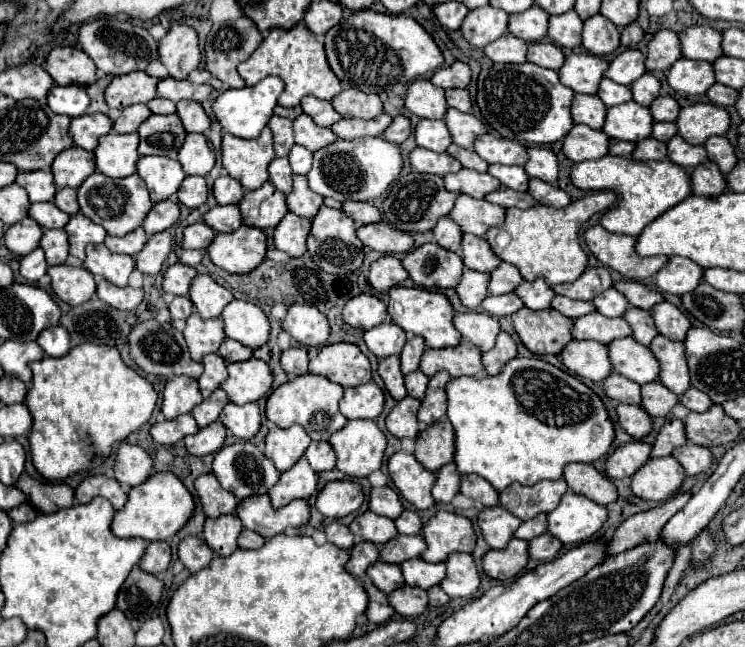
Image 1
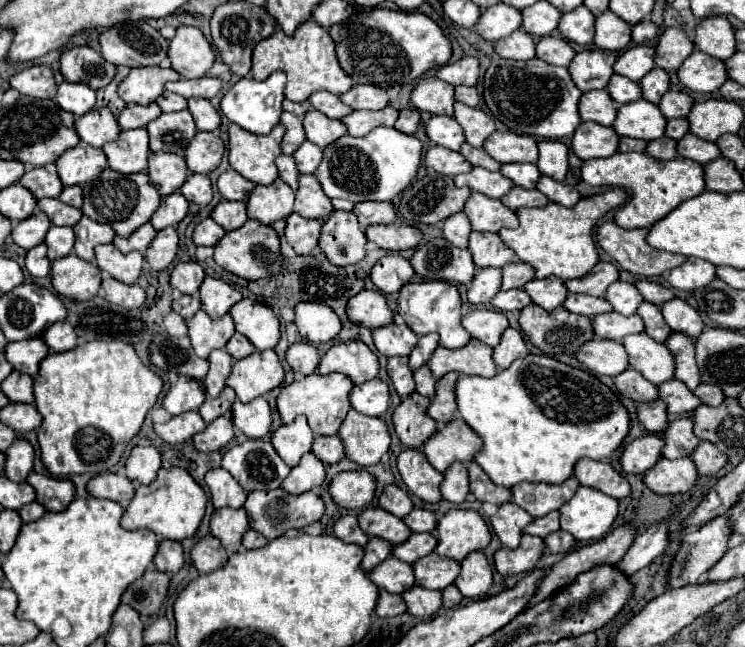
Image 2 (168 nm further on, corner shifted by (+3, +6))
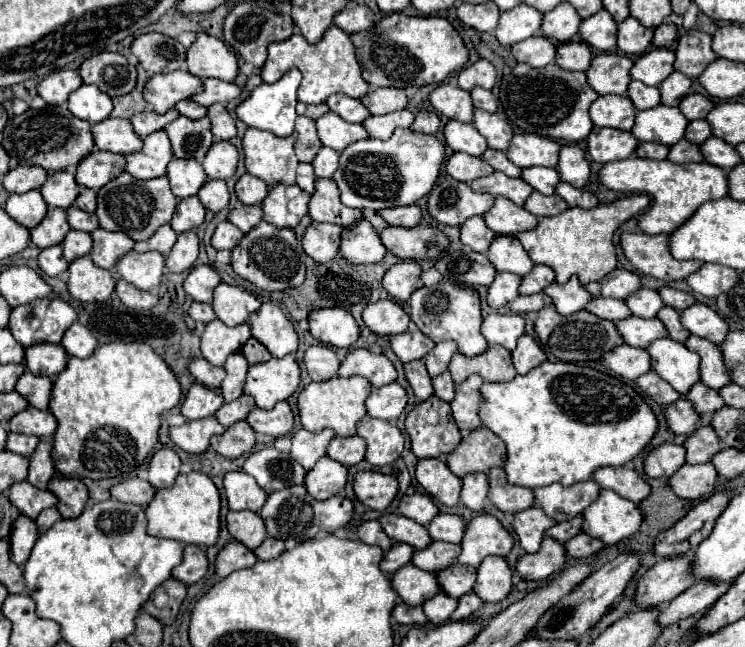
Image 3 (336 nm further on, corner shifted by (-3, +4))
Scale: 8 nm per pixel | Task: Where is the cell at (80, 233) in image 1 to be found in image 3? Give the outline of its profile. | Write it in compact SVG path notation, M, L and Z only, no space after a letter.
M98 228L92 232L94 248L90 252L90 258L100 268L112 268L124 254L128 254L134 248L134 242L130 236L124 236L124 232L104 232Z

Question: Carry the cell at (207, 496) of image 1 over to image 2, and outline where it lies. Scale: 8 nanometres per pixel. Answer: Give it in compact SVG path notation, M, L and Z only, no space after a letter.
M214 468L210 472L206 472L206 486L212 494L212 504L214 508L242 508L244 500L246 500L246 492L242 490L242 486L238 486L238 482L232 478L230 472L222 470L222 468Z

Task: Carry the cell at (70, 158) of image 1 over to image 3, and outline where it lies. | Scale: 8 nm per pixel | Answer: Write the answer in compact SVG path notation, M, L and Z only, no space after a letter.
M94 150L92 156L86 156L78 164L76 182L80 186L100 190L104 184L120 176L124 170L126 170L126 158L122 154Z

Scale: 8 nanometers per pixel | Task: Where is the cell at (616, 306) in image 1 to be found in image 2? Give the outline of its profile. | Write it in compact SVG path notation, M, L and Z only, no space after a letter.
M616 280L614 284L608 286L606 290L606 296L604 296L612 308L624 316L630 316L636 312L636 308L640 306L642 302L642 296L638 296L638 290L634 284L628 284L628 282L622 282L622 280Z

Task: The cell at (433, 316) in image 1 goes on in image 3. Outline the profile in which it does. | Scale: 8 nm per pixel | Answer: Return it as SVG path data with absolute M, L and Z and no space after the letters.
M450 282L420 288L410 296L410 318L430 340L454 340L464 356L478 356L488 348L488 342L480 332L482 308L480 296L474 288L456 286Z

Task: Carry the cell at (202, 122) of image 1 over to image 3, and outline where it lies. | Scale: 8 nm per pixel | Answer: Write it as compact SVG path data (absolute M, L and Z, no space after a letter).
M222 102L212 104L208 108L208 118L212 122L212 134L216 136L216 140L232 140L236 138L236 122L230 116L230 112L226 110L226 106Z

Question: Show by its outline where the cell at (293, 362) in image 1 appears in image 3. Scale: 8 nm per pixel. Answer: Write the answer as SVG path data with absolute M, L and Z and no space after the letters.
M310 346L304 354L304 364L314 382L326 382L338 376L340 360L330 346Z

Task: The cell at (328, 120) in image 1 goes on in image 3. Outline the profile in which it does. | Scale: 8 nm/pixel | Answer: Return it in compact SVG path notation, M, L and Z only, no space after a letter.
M332 94L326 100L326 104L330 106L332 112L336 112L338 116L342 116L348 122L364 122L368 116L372 116L360 100L350 98L346 94Z

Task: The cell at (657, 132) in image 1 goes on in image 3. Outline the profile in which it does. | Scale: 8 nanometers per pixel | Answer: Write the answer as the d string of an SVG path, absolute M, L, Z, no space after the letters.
M694 120L690 122L690 126L686 128L686 140L694 142L694 144L702 144L712 136L712 126L708 124L708 120Z

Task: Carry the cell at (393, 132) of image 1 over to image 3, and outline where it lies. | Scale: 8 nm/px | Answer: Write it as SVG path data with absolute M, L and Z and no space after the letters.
M420 110L416 114L414 124L410 126L414 132L422 132L422 134L436 134L440 126L440 116L436 112L428 112L428 110Z

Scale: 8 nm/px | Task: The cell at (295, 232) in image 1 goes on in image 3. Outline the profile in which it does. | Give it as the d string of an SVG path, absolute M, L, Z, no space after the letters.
M312 222L302 238L304 252L316 264L326 264L334 260L340 252L340 234L342 234L342 228L336 228L336 224Z

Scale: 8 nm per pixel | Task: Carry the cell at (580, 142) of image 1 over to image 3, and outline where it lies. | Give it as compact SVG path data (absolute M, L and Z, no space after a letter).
M594 126L588 136L588 154L594 162L600 164L624 160L632 156L636 148L638 148L638 140L634 138L632 132Z

